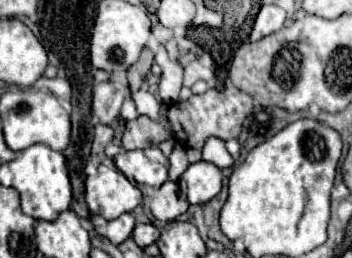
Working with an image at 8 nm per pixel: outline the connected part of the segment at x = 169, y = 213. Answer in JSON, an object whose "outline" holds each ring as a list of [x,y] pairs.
{"outline":[[[167,180],[153,196],[151,200],[151,214],[161,220],[161,222],[171,222],[171,220],[177,220],[177,216],[181,216],[187,208],[189,208],[189,202],[181,196],[179,192],[179,186],[171,180]]]}

